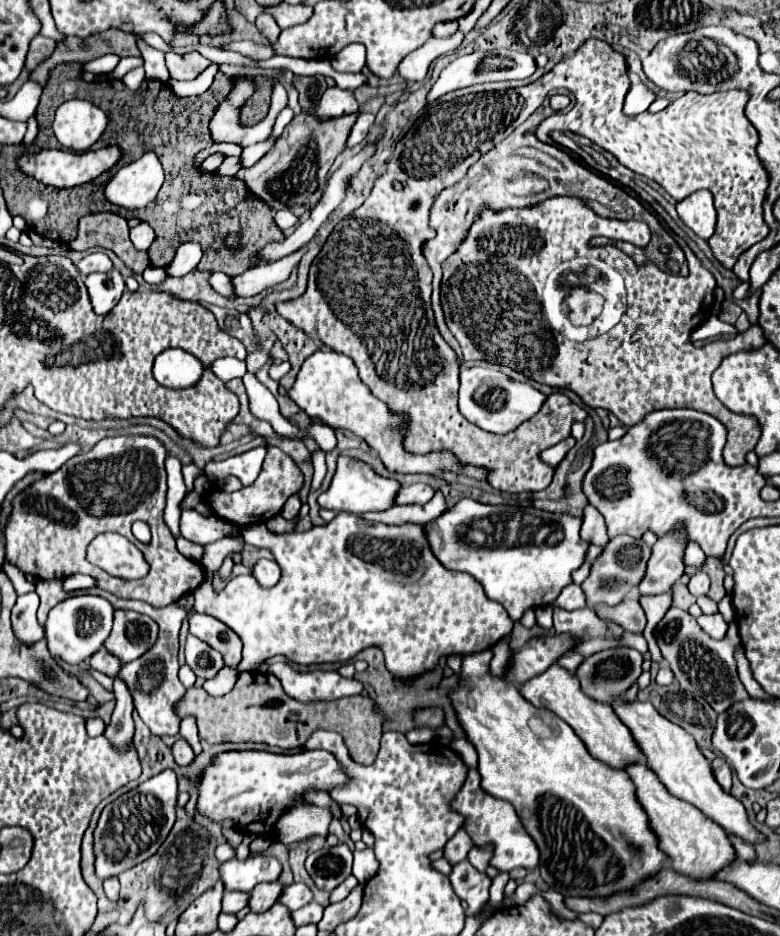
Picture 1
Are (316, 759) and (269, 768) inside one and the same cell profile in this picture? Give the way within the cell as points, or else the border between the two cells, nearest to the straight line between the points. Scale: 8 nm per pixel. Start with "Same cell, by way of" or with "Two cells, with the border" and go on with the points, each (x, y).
Same cell, by way of (292, 764)

